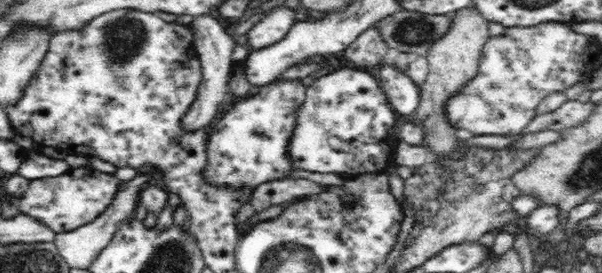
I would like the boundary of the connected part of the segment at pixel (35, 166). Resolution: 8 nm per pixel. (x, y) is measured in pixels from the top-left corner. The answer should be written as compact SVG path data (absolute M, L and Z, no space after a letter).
M22 150L21 159L23 161L18 173L20 173L21 177L26 177L26 179L52 178L70 171L70 167L65 160L53 159L37 151Z

